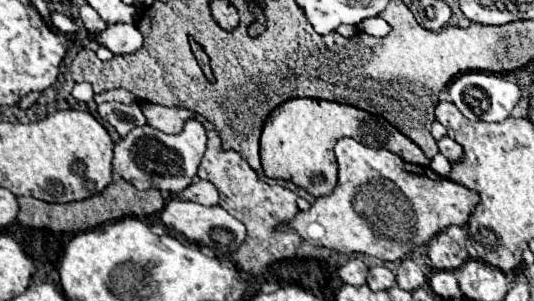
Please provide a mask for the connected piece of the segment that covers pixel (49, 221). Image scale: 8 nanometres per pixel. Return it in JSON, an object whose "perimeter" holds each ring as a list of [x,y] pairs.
{"perimeter":[[[114,180],[102,194],[90,196],[80,202],[68,202],[68,204],[48,204],[32,196],[22,196],[18,198],[20,202],[20,212],[18,212],[18,222],[24,226],[34,226],[34,228],[48,228],[54,232],[82,232],[90,230],[94,226],[100,226],[110,220],[120,220],[124,216],[148,216],[154,212],[160,212],[164,208],[164,198],[158,188],[150,190],[136,190],[132,184],[126,180]]]}

